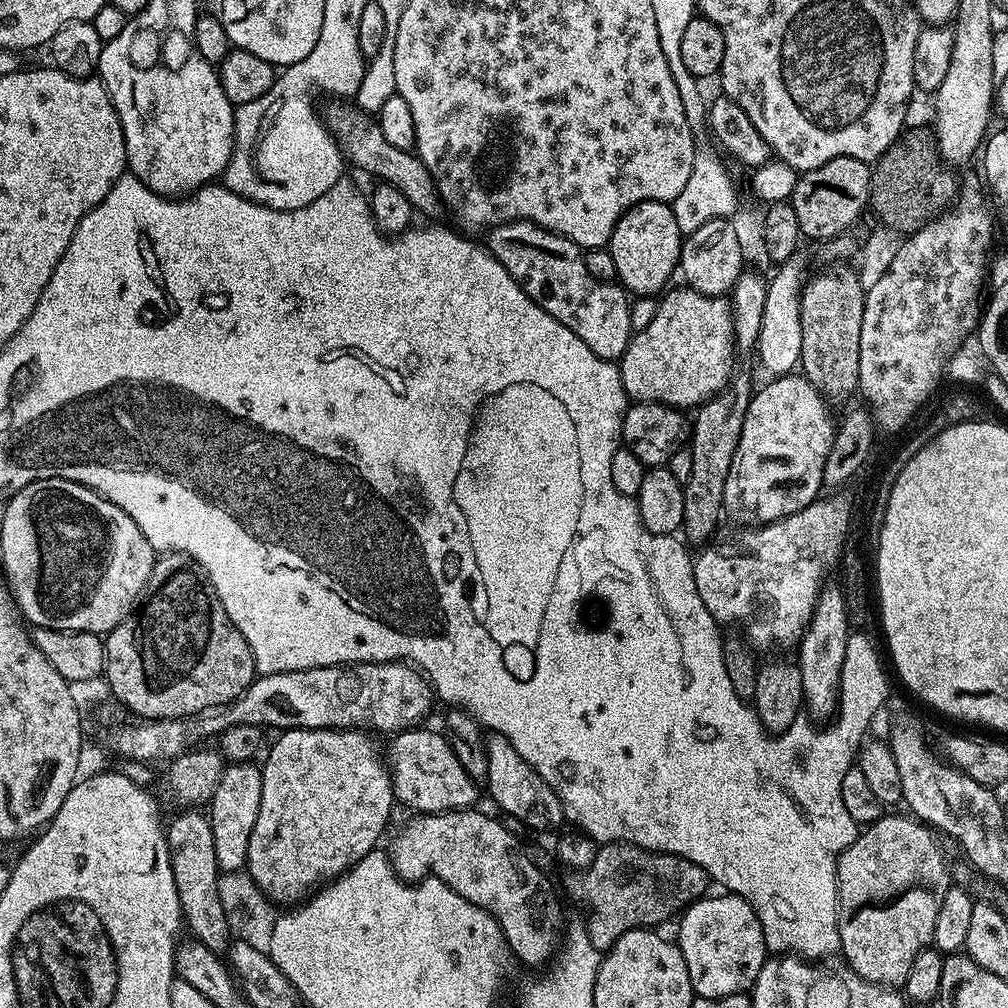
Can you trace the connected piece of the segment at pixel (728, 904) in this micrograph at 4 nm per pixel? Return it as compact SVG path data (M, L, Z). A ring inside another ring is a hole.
M735 894L712 895L693 899L679 917L678 943L682 958L686 958L686 970L690 970L693 993L701 1000L747 993L770 956L762 922L758 922L758 914L754 914L750 902Z

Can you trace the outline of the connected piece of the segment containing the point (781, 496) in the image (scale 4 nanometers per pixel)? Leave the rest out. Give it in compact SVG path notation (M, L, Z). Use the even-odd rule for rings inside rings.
M785 374L769 381L765 388L751 393L738 450L734 450L734 462L730 462L730 474L726 474L724 511L740 526L773 524L811 504L824 488L822 470L826 466L826 454L830 454L834 431L834 420L828 417L829 405L802 374Z

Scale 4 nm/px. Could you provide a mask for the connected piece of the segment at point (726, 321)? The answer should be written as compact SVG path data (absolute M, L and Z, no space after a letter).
M687 286L674 288L659 297L650 326L635 333L628 341L624 355L618 361L618 367L629 401L669 404L671 408L692 410L712 397L719 396L733 379L732 363L735 362L736 356L738 357L735 322L732 320L729 301L725 297L707 296Z

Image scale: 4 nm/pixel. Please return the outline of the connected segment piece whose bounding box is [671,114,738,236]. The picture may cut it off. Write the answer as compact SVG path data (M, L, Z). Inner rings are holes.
M700 114L700 117L695 117L690 126L690 134L694 138L695 146L694 168L690 172L689 181L686 182L685 188L674 201L671 201L672 213L674 218L677 219L681 235L684 236L698 230L699 226L704 226L710 220L731 217L738 204L734 184L728 176L725 166L715 153L717 147L705 115Z

